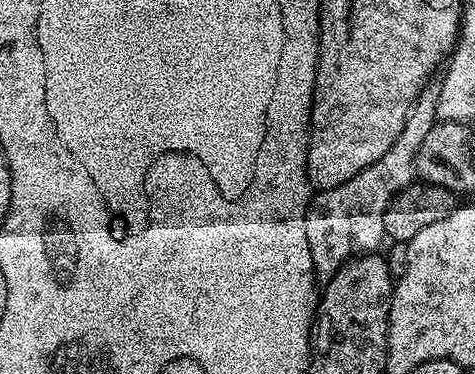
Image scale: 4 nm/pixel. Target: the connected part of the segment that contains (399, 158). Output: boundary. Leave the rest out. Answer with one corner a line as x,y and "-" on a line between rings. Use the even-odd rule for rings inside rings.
425,86
410,109
403,133
385,155
378,157
374,165
350,177
350,181
313,194
306,213
306,241
310,241
310,257
314,261
317,280
332,279
334,273
338,273
340,264
357,255
375,252
379,248
376,246
385,242
384,214
396,192
414,182
416,154
422,141
426,141
426,133
430,133
430,129
438,122
437,101
437,88

